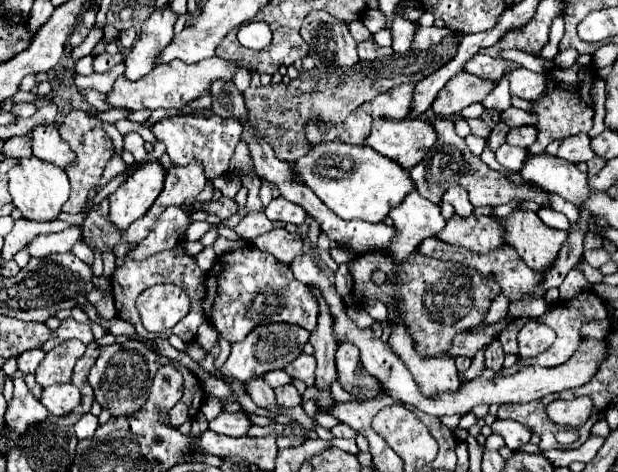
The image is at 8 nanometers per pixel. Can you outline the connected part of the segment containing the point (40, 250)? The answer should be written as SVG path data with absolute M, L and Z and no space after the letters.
M70 226L62 232L54 234L40 234L36 236L26 248L30 256L48 256L56 252L68 252L72 246L82 238L82 228L80 226Z

